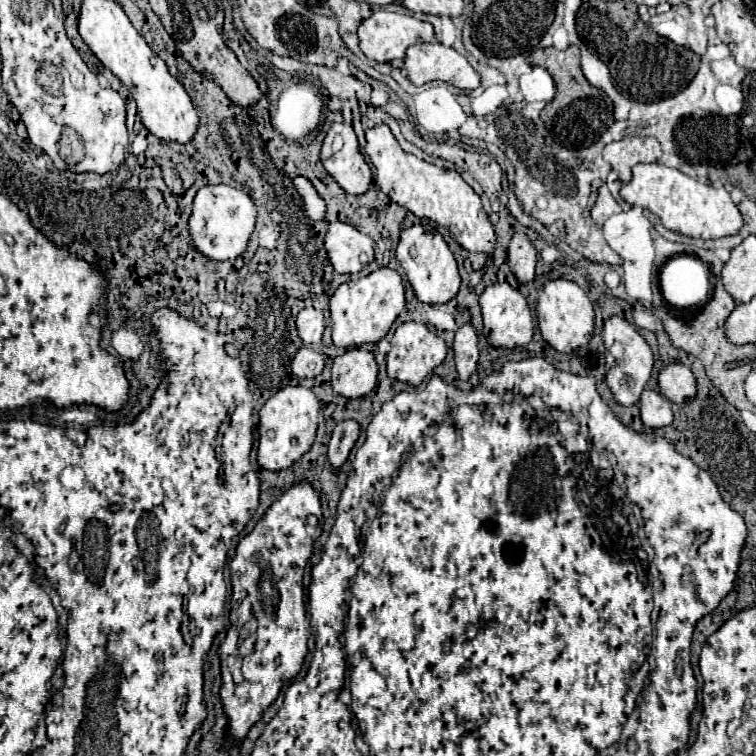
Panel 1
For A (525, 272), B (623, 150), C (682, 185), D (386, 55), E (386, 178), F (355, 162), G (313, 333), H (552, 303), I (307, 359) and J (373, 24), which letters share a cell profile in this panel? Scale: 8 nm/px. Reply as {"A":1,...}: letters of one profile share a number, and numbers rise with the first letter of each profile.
{"A":1,"B":2,"C":3,"D":4,"E":5,"F":6,"G":7,"H":8,"I":9,"J":4}

